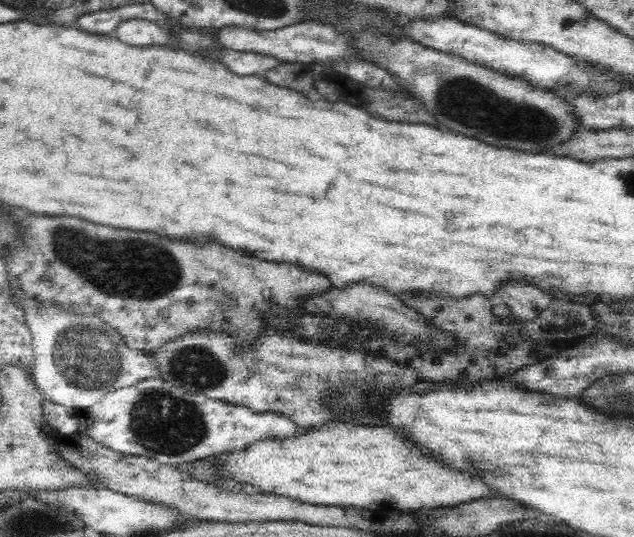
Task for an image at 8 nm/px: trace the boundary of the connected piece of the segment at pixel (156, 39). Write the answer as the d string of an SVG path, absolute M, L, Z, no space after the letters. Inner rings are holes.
M137 16L119 22L115 26L112 35L121 42L127 42L127 44L133 44L133 46L147 46L159 43L180 49L179 45L176 44L176 40L172 40L172 36L168 36L164 29Z

